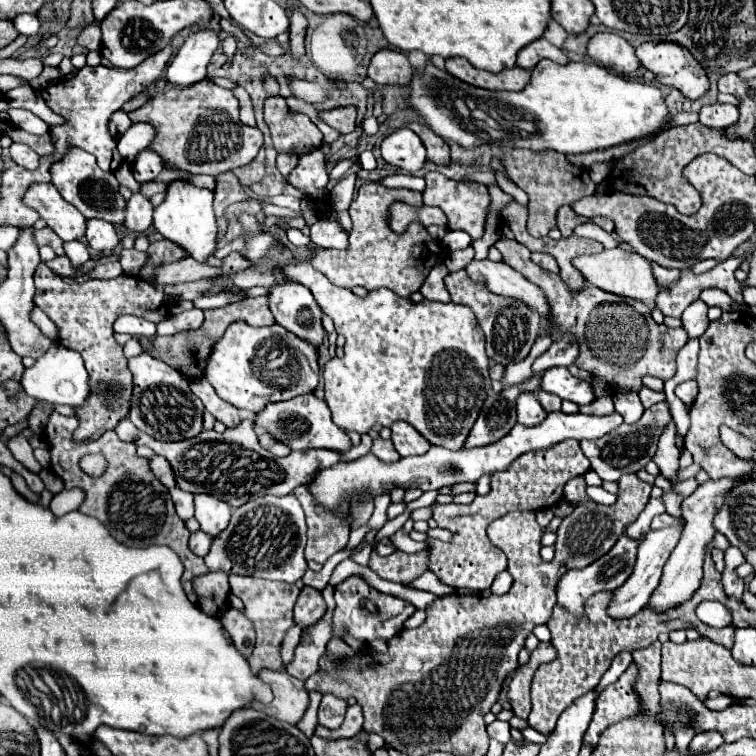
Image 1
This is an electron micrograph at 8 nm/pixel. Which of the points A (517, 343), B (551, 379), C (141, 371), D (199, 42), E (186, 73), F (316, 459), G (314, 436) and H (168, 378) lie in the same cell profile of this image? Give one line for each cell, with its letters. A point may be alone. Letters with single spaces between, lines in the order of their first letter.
A
B
C H
D E
F
G

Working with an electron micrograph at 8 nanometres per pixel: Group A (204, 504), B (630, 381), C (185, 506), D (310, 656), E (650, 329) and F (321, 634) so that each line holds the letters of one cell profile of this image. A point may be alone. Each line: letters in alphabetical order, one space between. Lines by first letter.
A
B E
C
D F

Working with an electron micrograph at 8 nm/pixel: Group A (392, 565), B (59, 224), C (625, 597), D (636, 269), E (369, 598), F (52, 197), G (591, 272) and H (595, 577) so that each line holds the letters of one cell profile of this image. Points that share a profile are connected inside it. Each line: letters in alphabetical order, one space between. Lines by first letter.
A
B F
C
D G
E
H

